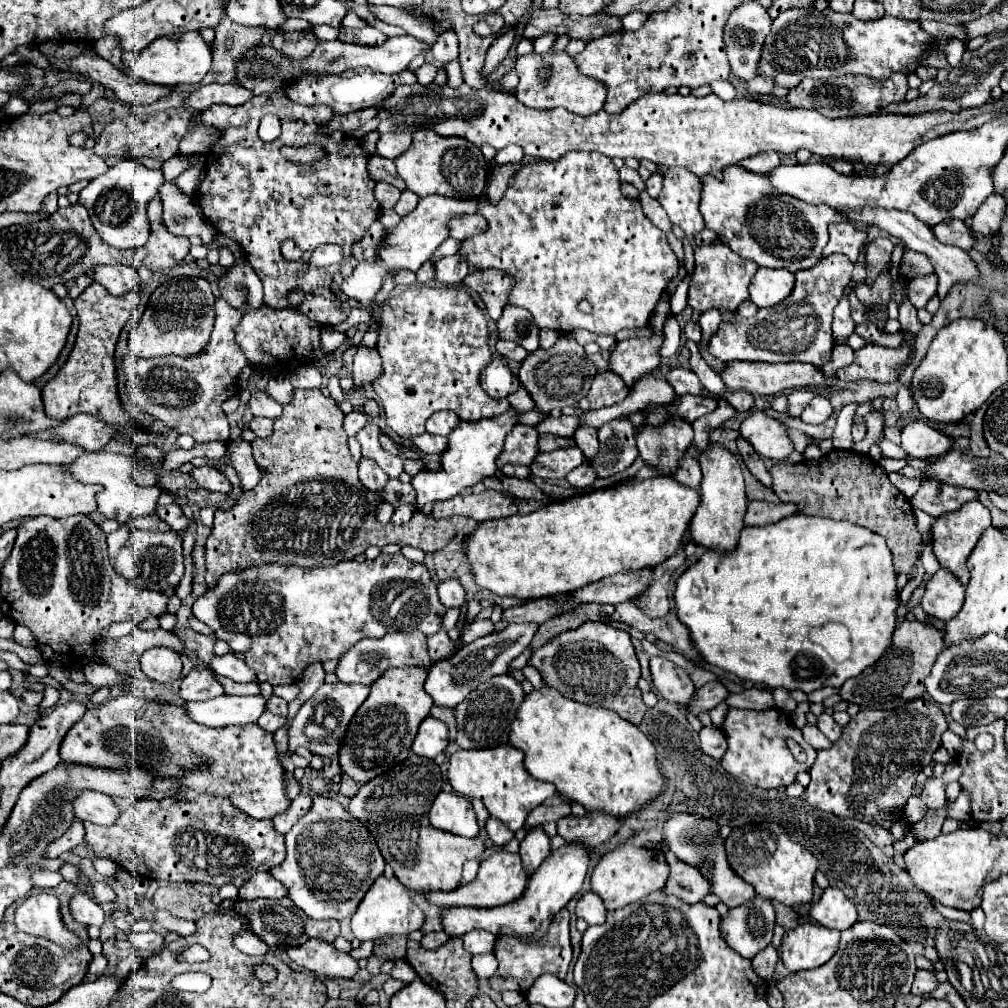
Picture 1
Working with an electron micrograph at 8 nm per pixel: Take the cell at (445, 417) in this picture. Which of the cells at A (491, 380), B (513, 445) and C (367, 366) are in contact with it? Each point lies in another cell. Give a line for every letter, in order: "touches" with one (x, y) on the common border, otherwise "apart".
A: apart
B: apart
C: apart

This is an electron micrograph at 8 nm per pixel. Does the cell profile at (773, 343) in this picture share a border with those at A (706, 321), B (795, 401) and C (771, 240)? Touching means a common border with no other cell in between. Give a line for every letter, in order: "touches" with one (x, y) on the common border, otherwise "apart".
A: touches (715, 331)
B: apart
C: touches (809, 267)

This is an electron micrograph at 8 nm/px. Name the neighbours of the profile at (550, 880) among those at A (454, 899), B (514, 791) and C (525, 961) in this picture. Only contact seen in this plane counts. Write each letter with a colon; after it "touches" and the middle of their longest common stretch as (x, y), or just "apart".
A: touches (490, 907)
B: apart
C: touches (533, 939)

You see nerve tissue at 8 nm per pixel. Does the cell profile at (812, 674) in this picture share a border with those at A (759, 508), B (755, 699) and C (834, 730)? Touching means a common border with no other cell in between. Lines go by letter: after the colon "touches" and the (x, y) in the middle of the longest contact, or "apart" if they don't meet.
A: touches (772, 522)
B: touches (763, 686)
C: apart

